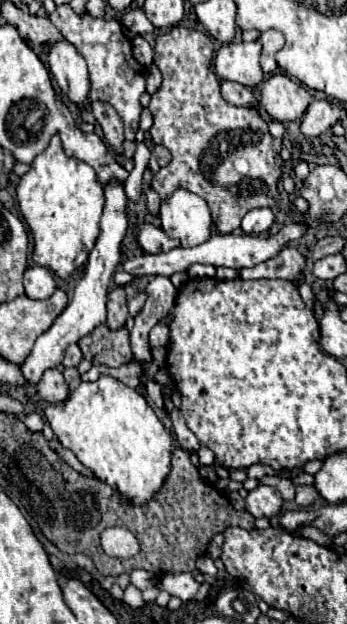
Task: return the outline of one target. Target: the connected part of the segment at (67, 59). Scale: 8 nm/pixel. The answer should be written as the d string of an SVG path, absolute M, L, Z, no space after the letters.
M60 41L50 45L48 55L50 71L62 93L82 111L88 103L90 81L86 61L80 57L74 45L68 41Z

